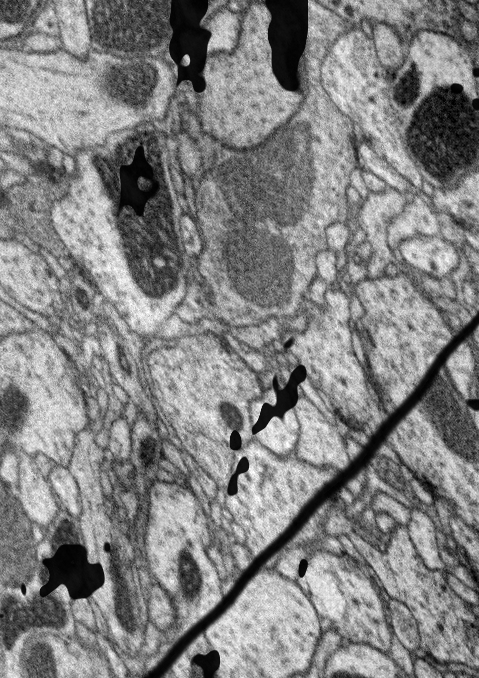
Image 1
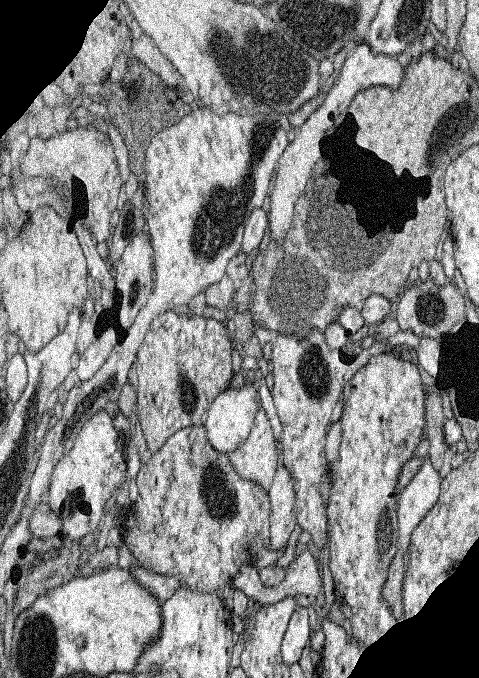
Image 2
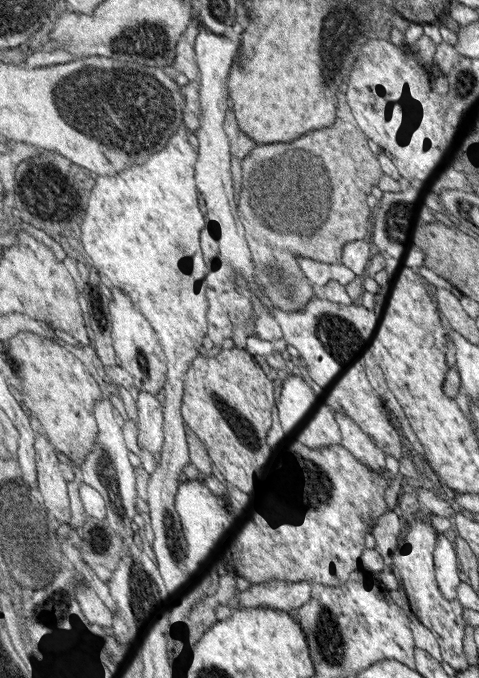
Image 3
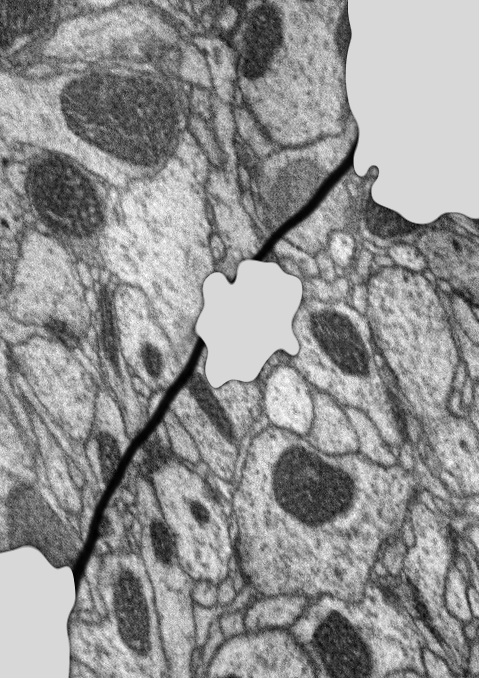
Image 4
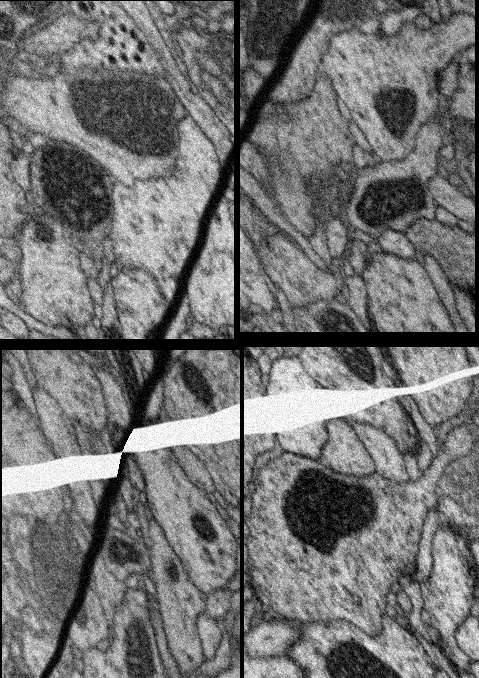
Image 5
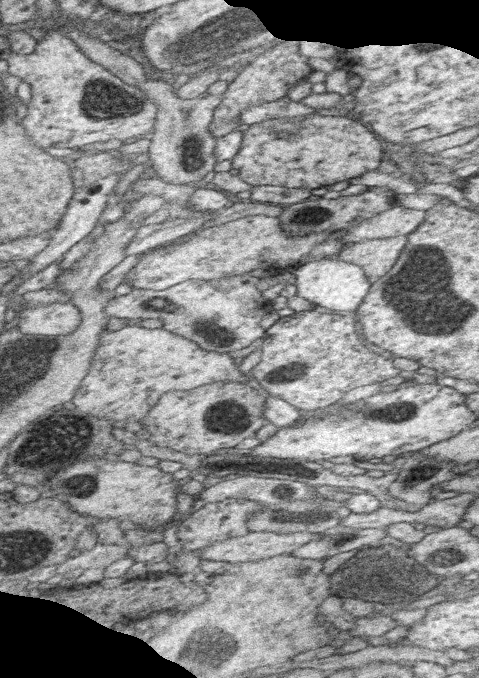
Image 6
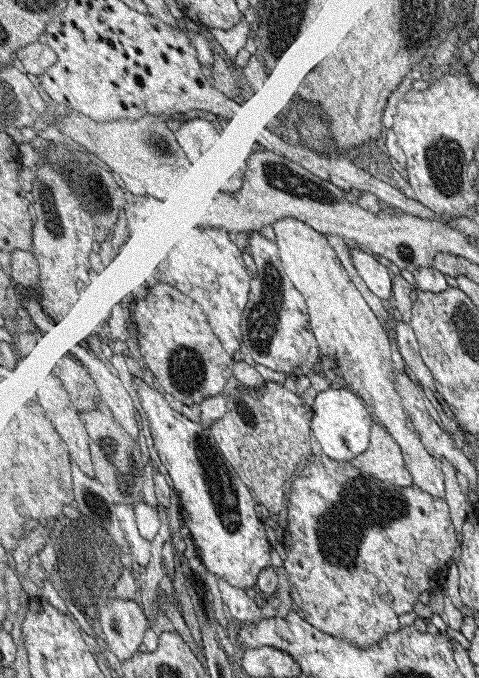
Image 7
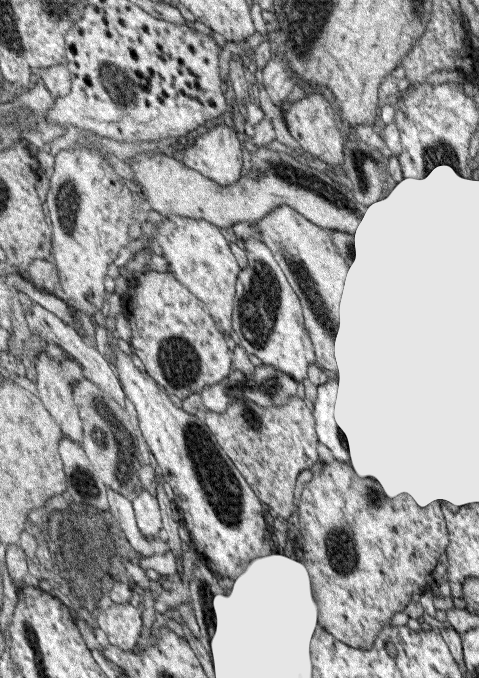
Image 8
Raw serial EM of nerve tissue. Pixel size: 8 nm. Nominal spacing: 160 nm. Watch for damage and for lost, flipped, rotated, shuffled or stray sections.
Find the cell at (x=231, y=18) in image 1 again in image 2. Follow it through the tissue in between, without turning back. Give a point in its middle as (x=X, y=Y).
(x=364, y=70)

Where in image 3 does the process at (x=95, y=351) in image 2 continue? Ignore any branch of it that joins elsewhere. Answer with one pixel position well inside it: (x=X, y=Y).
(x=151, y=407)

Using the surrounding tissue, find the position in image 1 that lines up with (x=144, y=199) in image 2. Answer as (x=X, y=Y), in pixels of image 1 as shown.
(x=88, y=274)

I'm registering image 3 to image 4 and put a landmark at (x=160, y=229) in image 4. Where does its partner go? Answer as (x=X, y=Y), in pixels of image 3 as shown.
(x=161, y=230)

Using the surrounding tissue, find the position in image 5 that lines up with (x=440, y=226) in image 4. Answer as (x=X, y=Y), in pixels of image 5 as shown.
(x=428, y=210)

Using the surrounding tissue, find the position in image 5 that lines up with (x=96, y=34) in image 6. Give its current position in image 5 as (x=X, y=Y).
(x=470, y=94)

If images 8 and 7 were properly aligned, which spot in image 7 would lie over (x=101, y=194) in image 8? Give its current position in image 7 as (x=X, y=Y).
(x=91, y=185)

